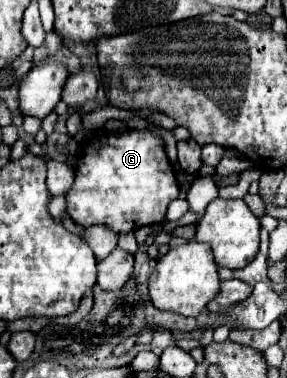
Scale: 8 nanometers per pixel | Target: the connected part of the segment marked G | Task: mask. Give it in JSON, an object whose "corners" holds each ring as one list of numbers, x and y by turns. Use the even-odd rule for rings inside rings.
{"corners":[[150,130,124,134,94,132,74,166,76,180,68,200,68,216,80,226,106,224,114,232,130,232,162,222,166,208,178,198,178,184,164,152,164,142]]}

